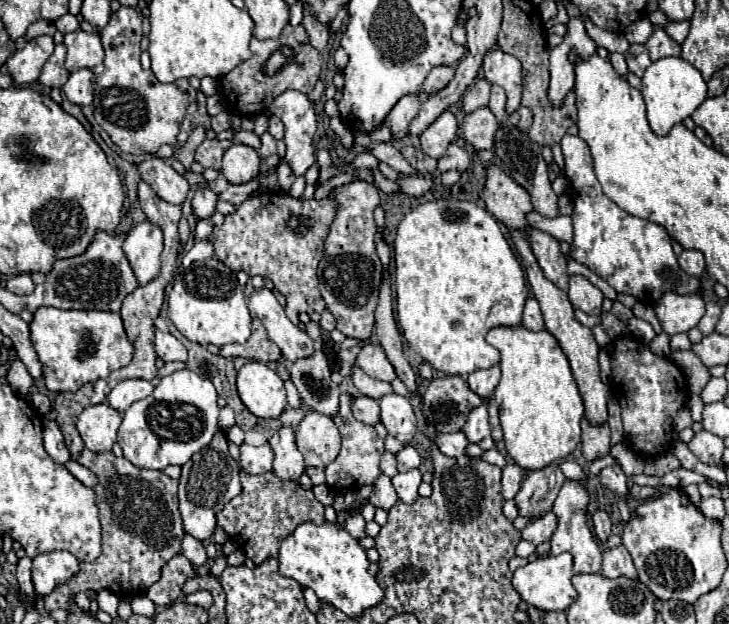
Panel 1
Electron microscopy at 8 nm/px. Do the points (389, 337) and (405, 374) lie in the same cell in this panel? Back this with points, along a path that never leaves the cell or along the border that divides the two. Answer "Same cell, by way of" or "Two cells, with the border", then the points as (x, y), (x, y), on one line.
Same cell, by way of (395, 356)

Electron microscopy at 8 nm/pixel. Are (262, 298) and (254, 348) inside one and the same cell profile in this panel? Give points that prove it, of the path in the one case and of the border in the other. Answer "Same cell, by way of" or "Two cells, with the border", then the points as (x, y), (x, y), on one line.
Two cells, with the border (253, 317), (257, 316), (261, 320), (261, 323), (263, 323), (267, 330), (269, 339), (275, 342), (276, 346), (281, 350), (282, 360)

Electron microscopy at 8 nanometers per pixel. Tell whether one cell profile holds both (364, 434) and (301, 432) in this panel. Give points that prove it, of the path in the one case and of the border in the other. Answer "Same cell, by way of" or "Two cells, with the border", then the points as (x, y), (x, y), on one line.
Two cells, with the border (324, 468), (337, 458), (342, 441), (341, 434), (331, 416)

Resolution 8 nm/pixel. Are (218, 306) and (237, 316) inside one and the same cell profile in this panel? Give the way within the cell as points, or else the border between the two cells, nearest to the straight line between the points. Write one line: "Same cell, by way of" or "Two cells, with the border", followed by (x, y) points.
Same cell, by way of (228, 311)

